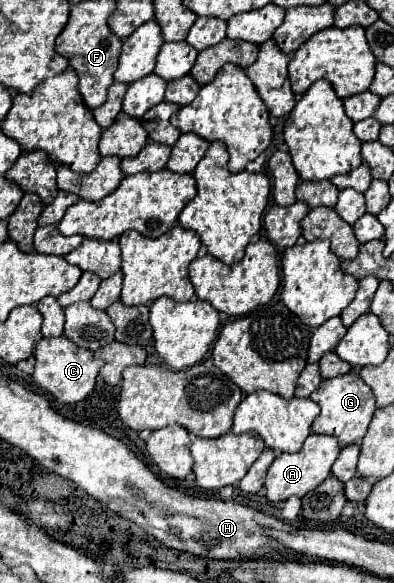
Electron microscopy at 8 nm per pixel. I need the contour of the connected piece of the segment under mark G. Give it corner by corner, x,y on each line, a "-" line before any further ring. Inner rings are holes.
353,370
349,374
323,380
321,386
309,398
313,402
317,402
321,408
321,414
313,422
313,432
337,436
341,446
349,446
349,444
355,444
357,440
361,440
367,432
367,426
369,426
375,410
377,410
371,388

